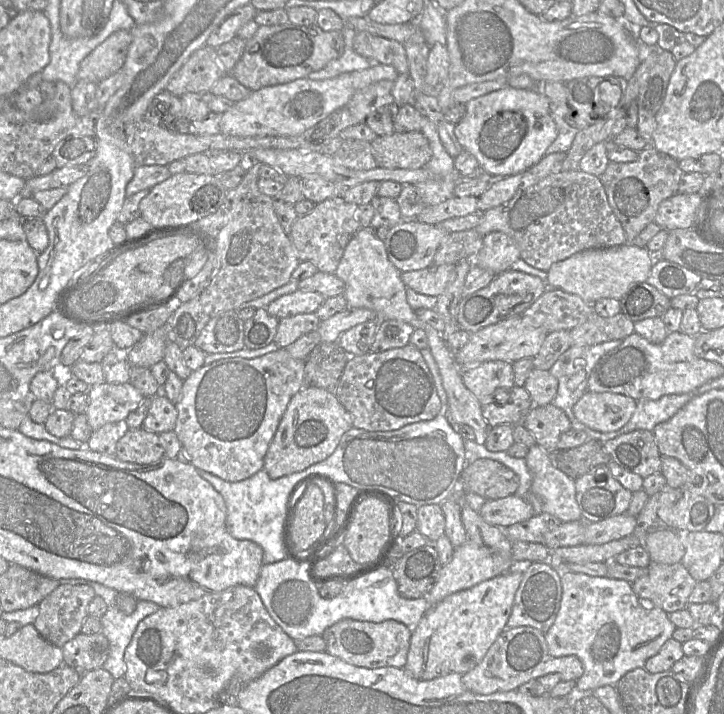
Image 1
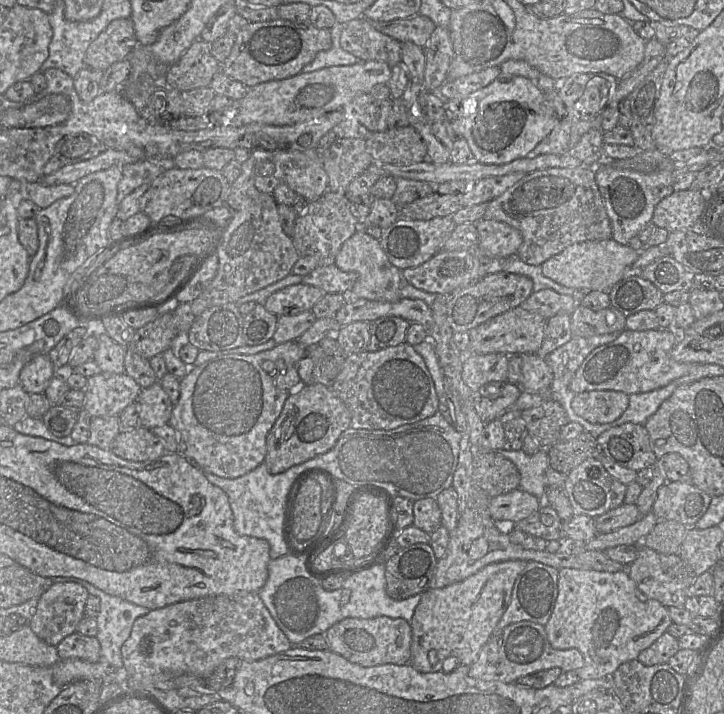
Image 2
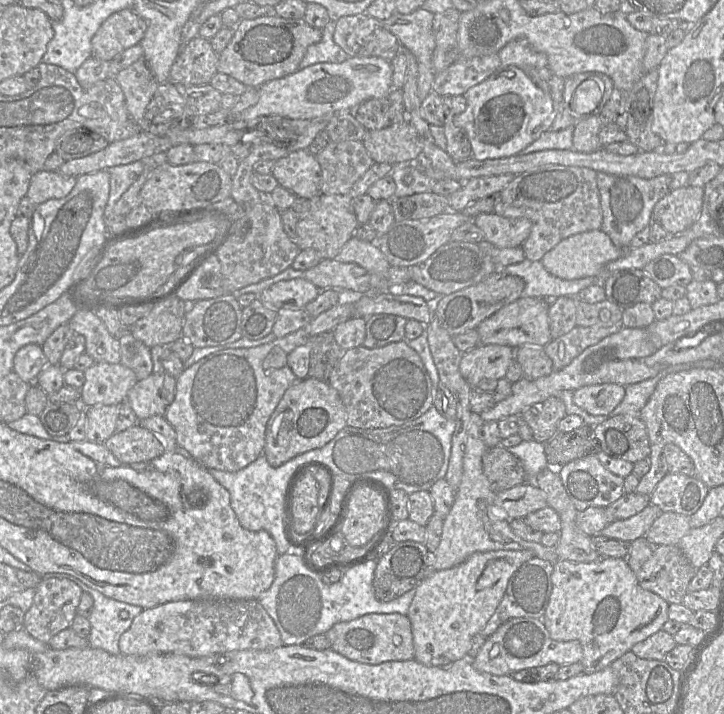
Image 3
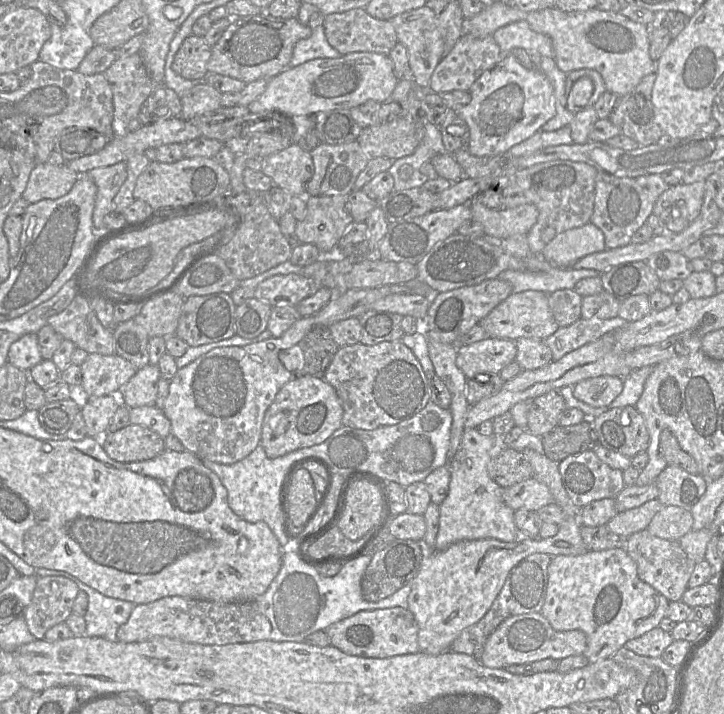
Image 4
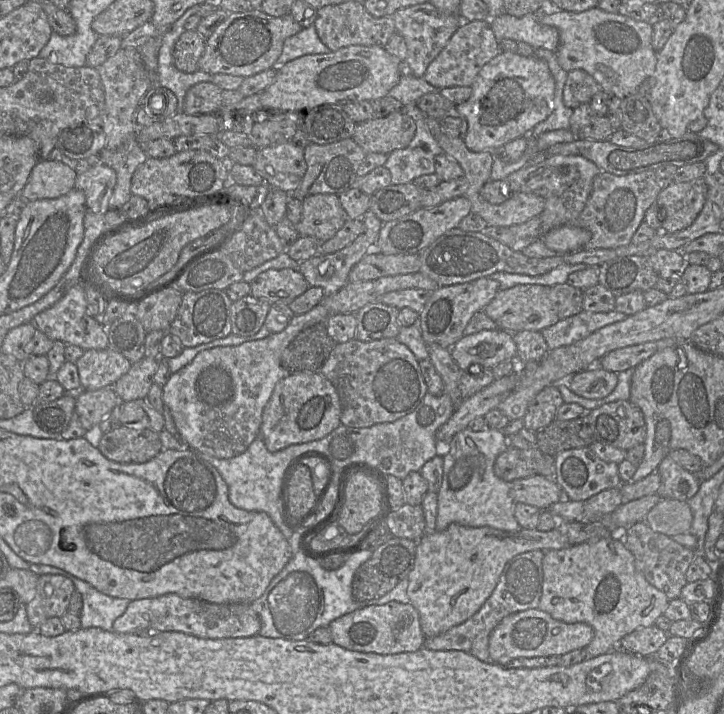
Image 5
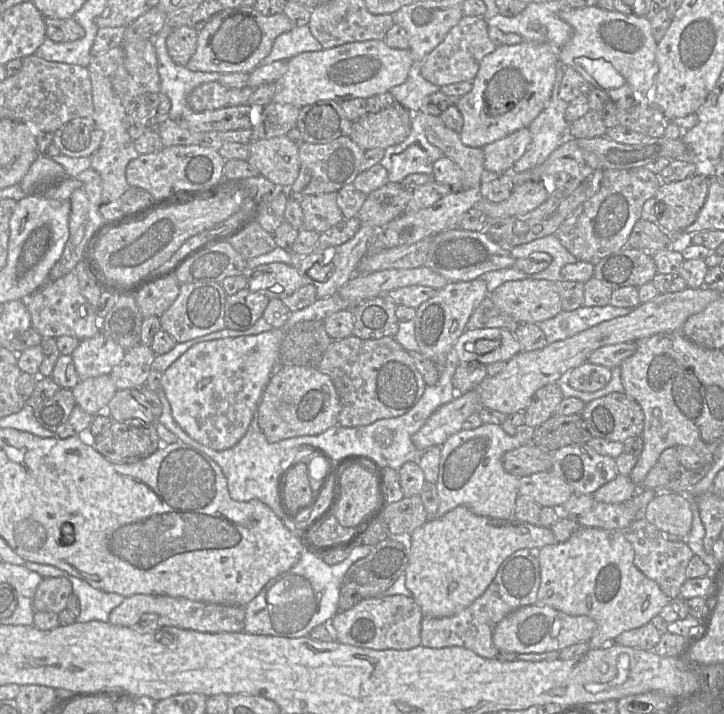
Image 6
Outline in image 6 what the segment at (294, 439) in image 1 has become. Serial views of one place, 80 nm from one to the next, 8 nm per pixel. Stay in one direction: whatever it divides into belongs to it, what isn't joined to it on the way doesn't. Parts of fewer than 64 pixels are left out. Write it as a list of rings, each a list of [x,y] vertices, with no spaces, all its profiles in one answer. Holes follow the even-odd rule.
[[[279,366],[266,386],[257,409],[257,420],[267,441],[319,435],[338,425],[341,403],[330,377],[318,368]]]

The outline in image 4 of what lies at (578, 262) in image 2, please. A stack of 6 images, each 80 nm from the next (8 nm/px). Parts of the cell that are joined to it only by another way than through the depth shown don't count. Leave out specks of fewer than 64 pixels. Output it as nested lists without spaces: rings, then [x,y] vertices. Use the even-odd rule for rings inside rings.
[[[587,223],[556,235],[544,247],[543,257],[555,267],[568,268],[586,255],[606,249],[604,233]]]

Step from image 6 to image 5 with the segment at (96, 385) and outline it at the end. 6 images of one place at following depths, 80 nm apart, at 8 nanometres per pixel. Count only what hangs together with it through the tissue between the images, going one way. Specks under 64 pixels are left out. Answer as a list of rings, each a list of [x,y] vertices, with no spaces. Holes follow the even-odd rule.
[[[113,387],[84,391],[76,397],[75,412],[80,416],[83,427],[89,430],[99,425],[122,401]]]

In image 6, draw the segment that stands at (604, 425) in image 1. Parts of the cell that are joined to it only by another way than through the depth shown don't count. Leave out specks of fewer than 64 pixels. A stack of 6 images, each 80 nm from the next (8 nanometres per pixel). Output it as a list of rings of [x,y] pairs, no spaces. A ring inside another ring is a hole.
[[[585,362],[571,370],[565,380],[576,390],[595,392],[604,388],[611,377],[612,371],[610,368]]]

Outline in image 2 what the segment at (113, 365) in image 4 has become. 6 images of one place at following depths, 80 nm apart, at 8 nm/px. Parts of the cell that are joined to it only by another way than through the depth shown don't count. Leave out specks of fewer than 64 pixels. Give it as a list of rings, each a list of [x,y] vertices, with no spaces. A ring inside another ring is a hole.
[[[99,373],[87,378],[83,410],[91,418],[119,416],[130,404],[135,403],[142,387],[123,374]]]

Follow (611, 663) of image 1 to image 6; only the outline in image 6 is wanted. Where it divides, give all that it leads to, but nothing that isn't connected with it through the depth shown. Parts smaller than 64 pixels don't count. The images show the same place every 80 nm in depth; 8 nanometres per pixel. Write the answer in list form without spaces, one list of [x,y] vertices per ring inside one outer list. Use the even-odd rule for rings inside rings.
[[[580,527],[567,541],[540,548],[539,567],[540,585],[535,604],[552,607],[568,615],[585,615],[593,619],[597,629],[588,641],[590,649],[601,648],[606,641],[614,640],[622,632],[651,622],[671,600],[656,582],[634,565],[633,547],[621,530]]]

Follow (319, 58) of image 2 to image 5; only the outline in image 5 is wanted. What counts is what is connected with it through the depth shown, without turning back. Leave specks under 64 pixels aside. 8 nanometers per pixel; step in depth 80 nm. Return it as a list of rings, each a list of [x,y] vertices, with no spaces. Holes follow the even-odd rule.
[[[311,25],[285,40],[276,66],[282,66],[304,55],[330,52],[331,50],[320,40],[315,26]]]

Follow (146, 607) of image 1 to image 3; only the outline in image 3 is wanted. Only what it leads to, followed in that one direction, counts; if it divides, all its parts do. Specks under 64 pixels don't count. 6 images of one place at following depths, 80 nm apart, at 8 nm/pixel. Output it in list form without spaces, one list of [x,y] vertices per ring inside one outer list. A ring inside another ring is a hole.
[[[67,573],[39,575],[42,579],[49,577],[68,579],[78,585],[83,592],[90,594],[93,598],[93,608],[88,616],[91,624],[90,635],[87,637],[89,646],[113,655],[121,654],[119,639],[129,629],[132,620],[144,610],[142,607],[109,598]]]

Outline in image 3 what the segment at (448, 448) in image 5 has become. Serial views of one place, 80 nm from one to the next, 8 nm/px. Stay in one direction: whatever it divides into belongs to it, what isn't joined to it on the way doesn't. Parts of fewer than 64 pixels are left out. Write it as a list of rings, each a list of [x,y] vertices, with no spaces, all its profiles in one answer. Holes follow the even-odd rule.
[[[473,413],[467,430],[467,442],[463,458],[463,477],[459,488],[455,491],[454,504],[443,519],[443,530],[440,544],[432,553],[433,570],[452,568],[476,552],[495,550],[529,550],[535,557],[551,562],[560,561],[555,547],[545,547],[541,543],[526,541],[512,531],[510,524],[499,518],[499,510],[494,507],[497,495],[483,472],[482,457],[487,446],[480,439],[480,427],[484,423],[480,415]]]

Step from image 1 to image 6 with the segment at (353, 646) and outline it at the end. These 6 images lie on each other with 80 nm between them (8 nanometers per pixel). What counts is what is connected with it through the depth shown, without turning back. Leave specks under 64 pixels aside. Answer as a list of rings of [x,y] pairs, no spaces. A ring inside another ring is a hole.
[[[391,595],[367,598],[347,611],[338,613],[329,622],[335,641],[360,648],[373,650],[410,650],[421,645],[421,626],[423,613],[412,596]]]

